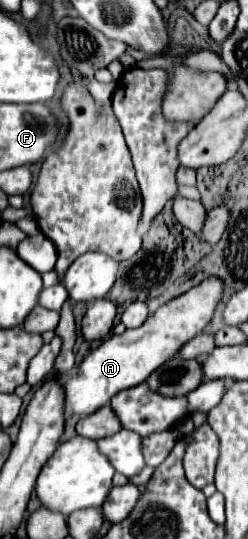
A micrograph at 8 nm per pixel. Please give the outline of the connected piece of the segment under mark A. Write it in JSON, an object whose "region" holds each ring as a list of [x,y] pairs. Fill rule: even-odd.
{"region":[[[213,275],[195,285],[191,291],[159,307],[155,313],[149,315],[143,325],[127,329],[123,335],[113,335],[103,341],[95,351],[91,351],[83,359],[83,363],[73,371],[73,377],[67,377],[63,383],[65,401],[71,413],[79,417],[91,415],[99,407],[107,405],[115,393],[143,383],[157,367],[173,359],[187,341],[191,341],[211,323],[215,309],[223,299],[223,287],[223,281]]]}

